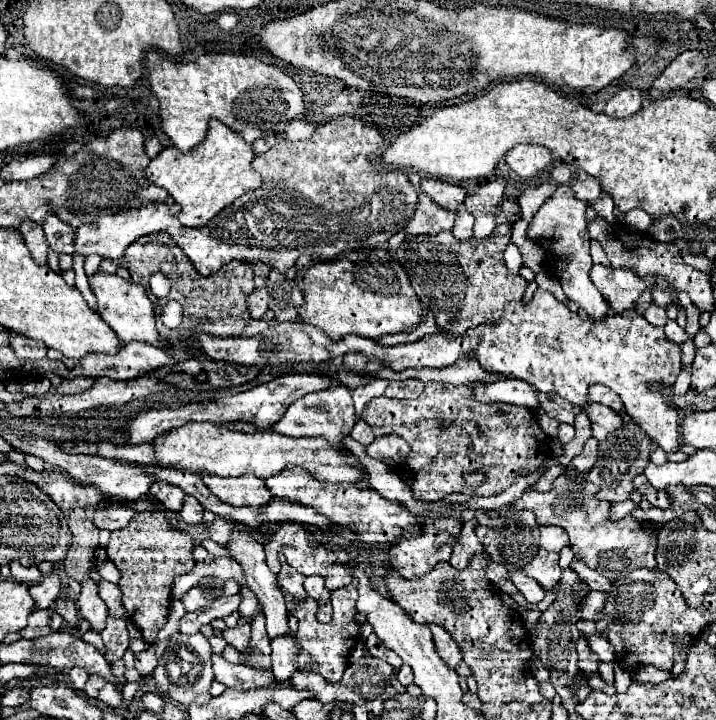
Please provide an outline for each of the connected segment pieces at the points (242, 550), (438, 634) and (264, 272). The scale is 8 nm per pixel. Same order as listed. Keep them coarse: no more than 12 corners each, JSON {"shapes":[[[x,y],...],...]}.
{"shapes":[[[234,522],[226,550],[266,614],[268,636],[290,634],[284,594],[264,548]],[[430,624],[436,652],[456,668],[464,652],[442,626]],[[254,264],[256,288],[266,286],[270,268]]]}

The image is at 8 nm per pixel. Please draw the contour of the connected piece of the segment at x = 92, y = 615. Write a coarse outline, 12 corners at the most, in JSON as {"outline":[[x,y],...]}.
{"outline":[[94,580],[82,582],[76,608],[102,632],[108,608]]}

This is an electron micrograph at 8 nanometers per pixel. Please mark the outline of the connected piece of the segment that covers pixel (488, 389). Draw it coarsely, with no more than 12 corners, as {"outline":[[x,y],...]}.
{"outline":[[518,378],[474,386],[480,402],[538,408],[536,390]]}

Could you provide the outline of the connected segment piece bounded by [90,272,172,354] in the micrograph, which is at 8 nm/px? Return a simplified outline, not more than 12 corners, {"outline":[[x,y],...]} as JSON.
{"outline":[[96,272],[100,318],[122,344],[166,350],[146,288]]}

